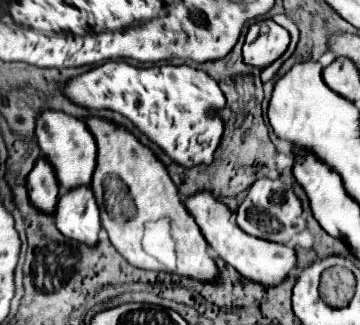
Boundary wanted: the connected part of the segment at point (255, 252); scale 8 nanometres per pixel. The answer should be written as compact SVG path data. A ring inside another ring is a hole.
M200 190L192 196L188 196L184 200L184 206L190 212L190 216L194 218L194 222L198 224L208 246L226 264L234 266L242 276L252 278L254 282L264 282L264 284L274 286L276 282L280 282L280 278L284 278L284 274L288 274L294 268L296 254L294 254L294 248L290 244L274 244L274 242L254 238L254 236L248 236L246 232L242 232L238 228L238 224L232 220L230 208L226 204L222 204L210 190Z

